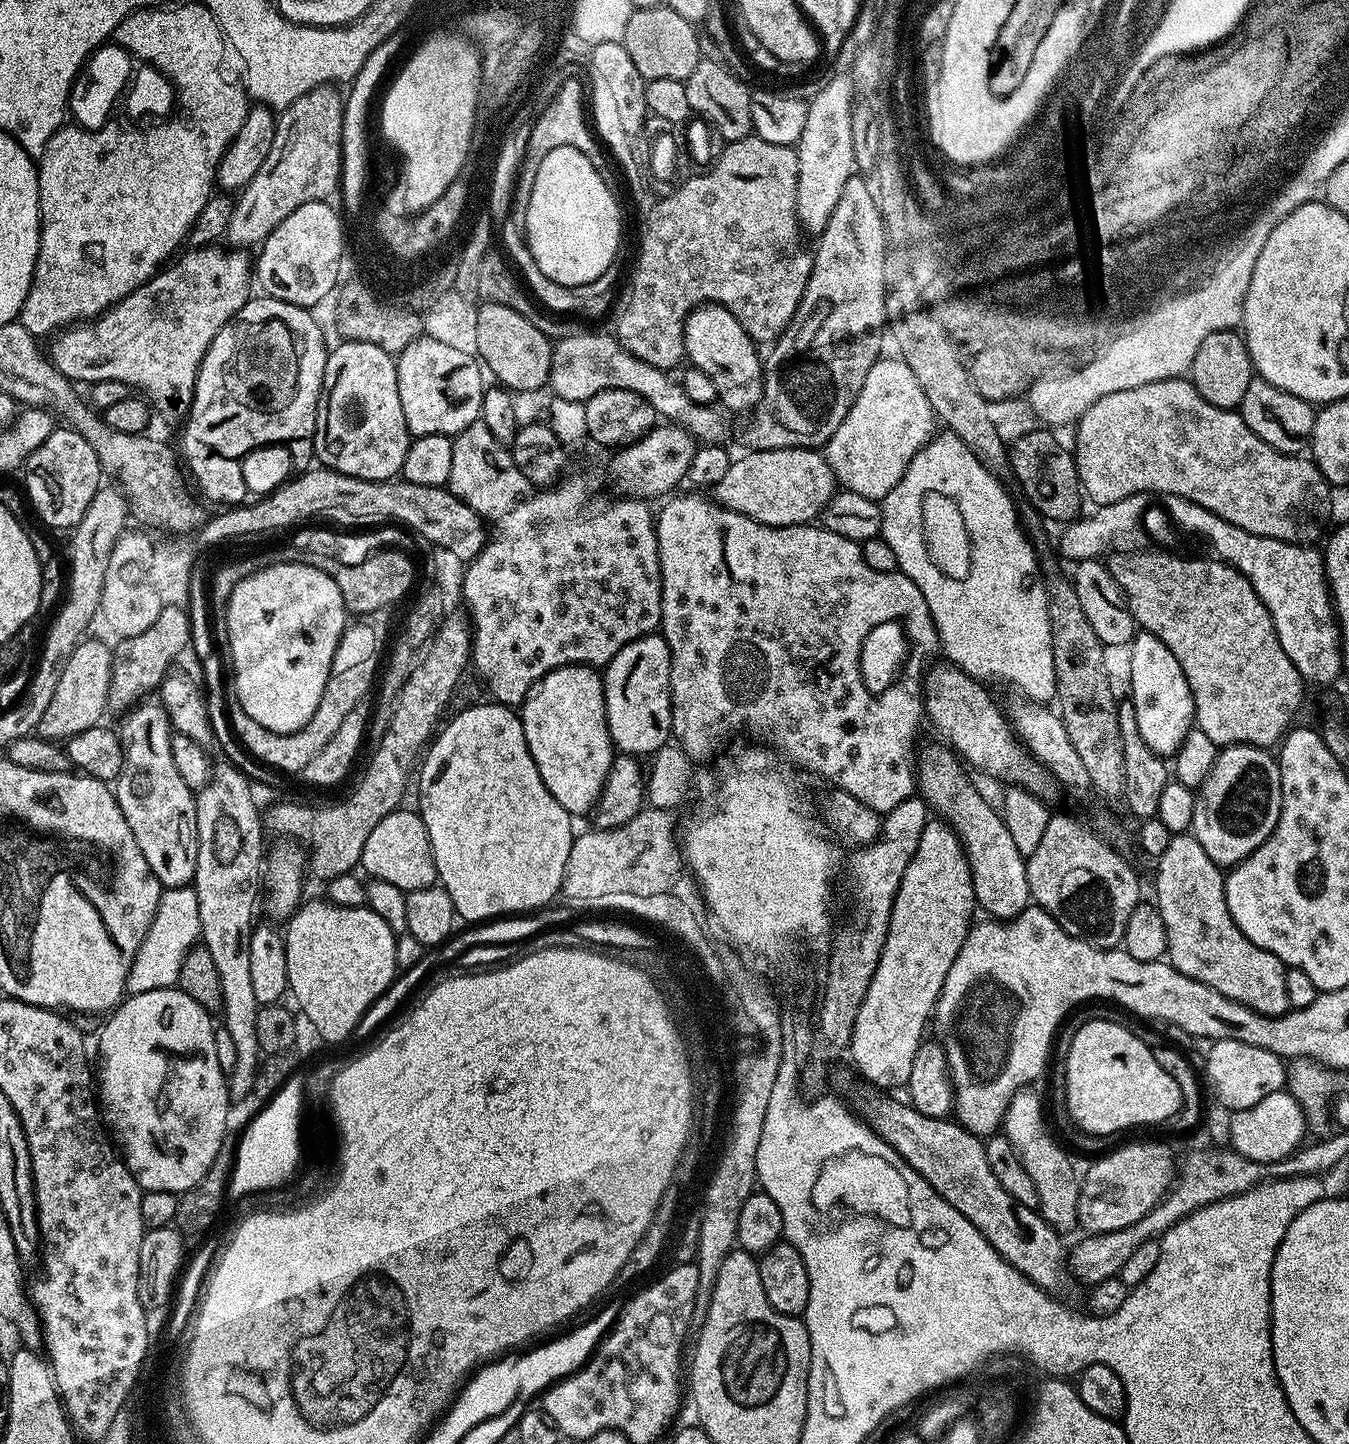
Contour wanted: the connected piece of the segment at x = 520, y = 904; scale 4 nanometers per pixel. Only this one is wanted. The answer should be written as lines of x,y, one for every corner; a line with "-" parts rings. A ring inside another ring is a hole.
487,703
464,708
448,725
445,723
435,733
418,768
418,811
430,834
436,875
453,900
455,915
461,921
470,920
466,922
528,914
551,905
555,896
561,895
566,858
570,858
574,839
574,817
546,790
526,746
519,715
509,705

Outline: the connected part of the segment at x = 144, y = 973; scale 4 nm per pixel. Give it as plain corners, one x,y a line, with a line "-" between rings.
195,887
164,888
158,910
142,946
136,952
128,975
128,992
142,994
146,990
175,988
180,983
182,962
191,948
200,940
200,919

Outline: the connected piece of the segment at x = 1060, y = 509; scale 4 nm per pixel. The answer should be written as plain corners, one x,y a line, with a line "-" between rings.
1035,426
1028,433
1015,437
1008,451
1011,475
1020,483
1028,500
1048,520
1075,521
1081,515
1082,489
1076,469
1076,458
1055,436
1055,431
1044,426

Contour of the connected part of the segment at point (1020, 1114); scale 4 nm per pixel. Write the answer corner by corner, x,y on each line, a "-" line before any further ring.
1025,1086
1012,1096
1008,1109
1004,1114
1003,1135
1014,1146
1022,1166
1026,1166
1026,1174
1030,1174
1030,1182
1034,1182
1034,1190
1038,1190
1039,1214
1050,1227
1061,1234
1067,1234
1078,1224
1076,1211
1080,1197
1081,1177
1076,1176
1076,1168
1067,1156
1065,1145
1054,1135
1049,1121
1046,1119
1046,1104
1031,1087

